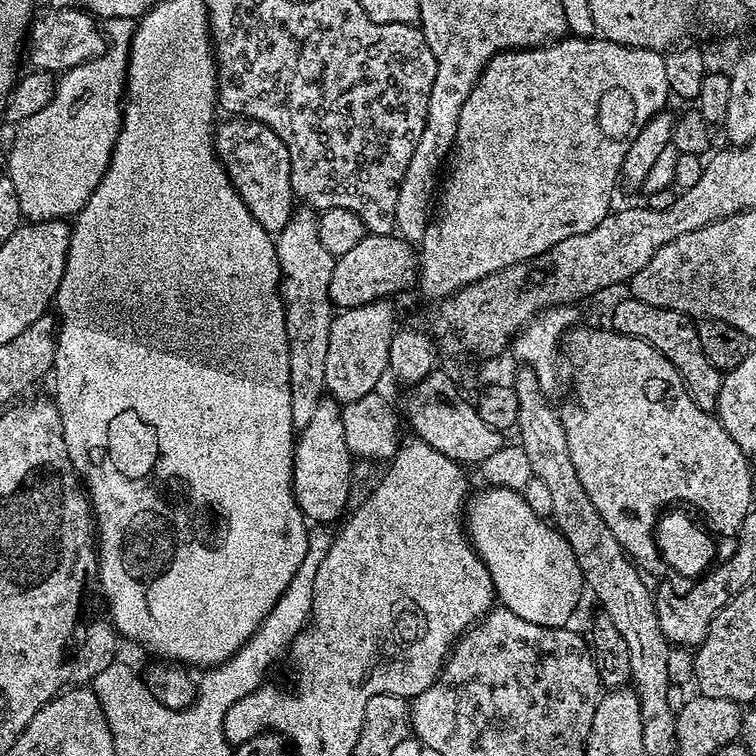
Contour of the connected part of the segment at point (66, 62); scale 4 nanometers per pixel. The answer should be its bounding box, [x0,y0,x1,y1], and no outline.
[26,8,109,74]

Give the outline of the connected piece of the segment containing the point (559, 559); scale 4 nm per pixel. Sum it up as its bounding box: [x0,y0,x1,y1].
[466,489,586,628]

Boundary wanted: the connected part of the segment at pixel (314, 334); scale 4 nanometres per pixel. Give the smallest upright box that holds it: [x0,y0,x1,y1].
[275,207,336,429]

